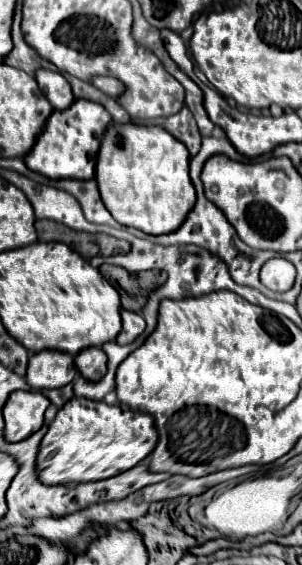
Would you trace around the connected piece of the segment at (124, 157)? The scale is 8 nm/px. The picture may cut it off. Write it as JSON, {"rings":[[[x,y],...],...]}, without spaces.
{"rings":[[[111,121],[97,153],[95,181],[113,219],[149,235],[173,233],[195,205],[187,147],[159,125]]]}

